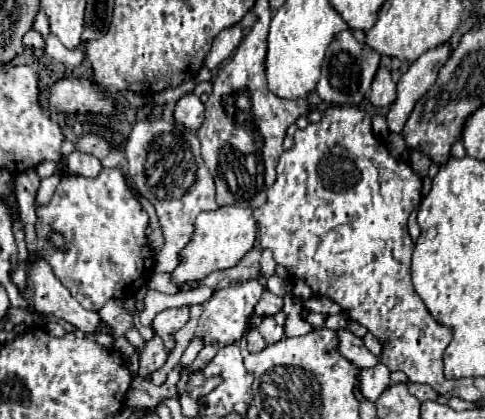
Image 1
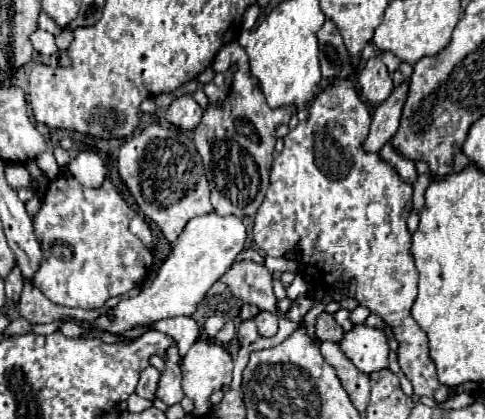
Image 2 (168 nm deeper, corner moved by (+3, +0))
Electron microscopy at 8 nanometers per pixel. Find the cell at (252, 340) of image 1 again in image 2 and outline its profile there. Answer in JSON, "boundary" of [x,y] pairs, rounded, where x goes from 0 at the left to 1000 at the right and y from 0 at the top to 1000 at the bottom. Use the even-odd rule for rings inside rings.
{"boundary":[[[503,764],[491,778],[491,811],[495,811],[499,826],[511,826],[511,821],[520,821],[520,816],[532,811],[532,792],[528,792],[524,764]]]}

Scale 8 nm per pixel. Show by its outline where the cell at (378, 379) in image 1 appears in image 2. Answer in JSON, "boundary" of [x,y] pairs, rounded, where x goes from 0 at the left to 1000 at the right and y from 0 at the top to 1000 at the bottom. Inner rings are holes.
{"boundary":[[[730,778],[726,792],[709,797],[701,831],[726,859],[726,869],[759,897],[767,888],[784,888],[800,878],[804,831],[800,831],[796,797],[779,783]]]}

